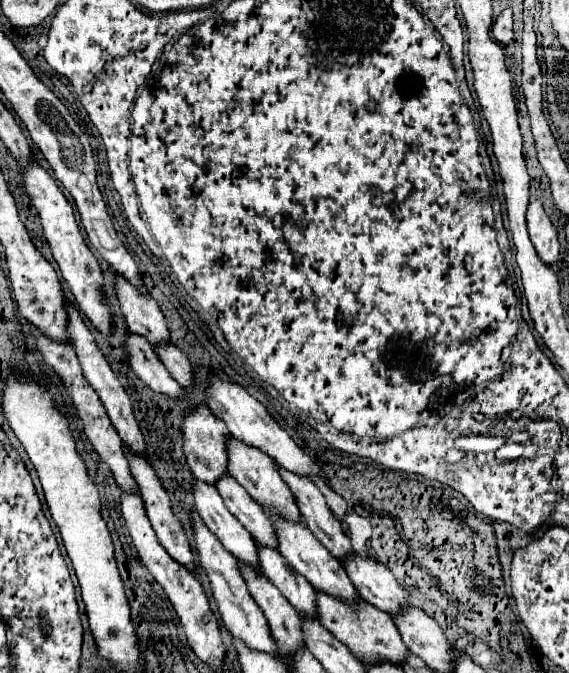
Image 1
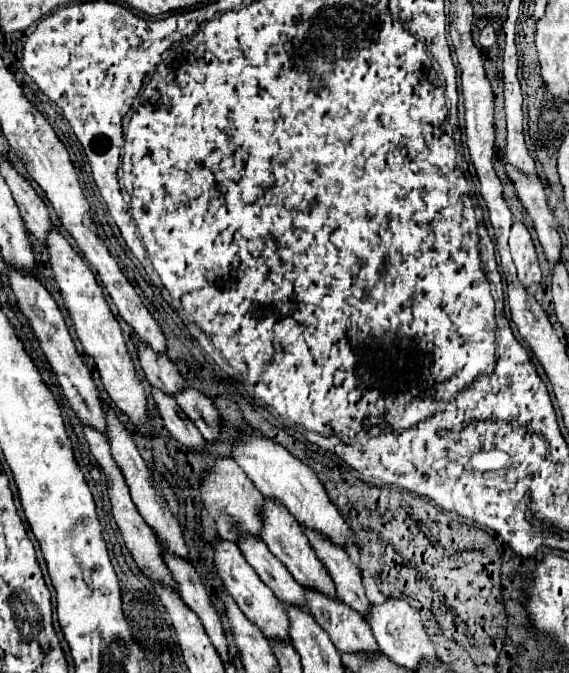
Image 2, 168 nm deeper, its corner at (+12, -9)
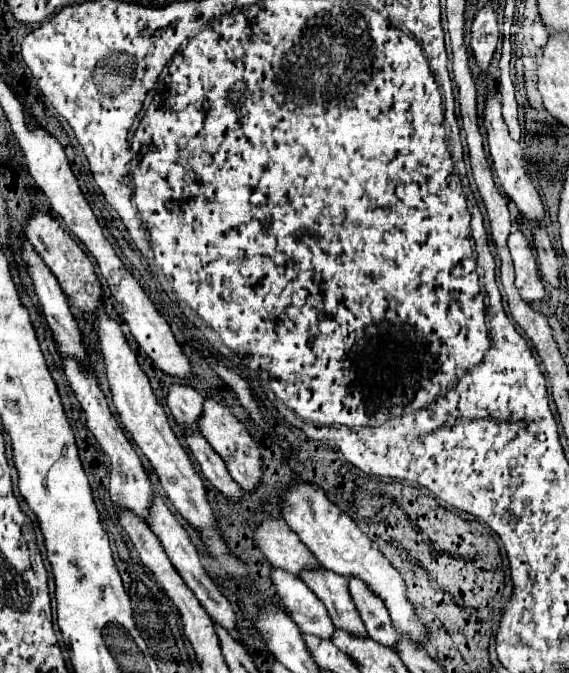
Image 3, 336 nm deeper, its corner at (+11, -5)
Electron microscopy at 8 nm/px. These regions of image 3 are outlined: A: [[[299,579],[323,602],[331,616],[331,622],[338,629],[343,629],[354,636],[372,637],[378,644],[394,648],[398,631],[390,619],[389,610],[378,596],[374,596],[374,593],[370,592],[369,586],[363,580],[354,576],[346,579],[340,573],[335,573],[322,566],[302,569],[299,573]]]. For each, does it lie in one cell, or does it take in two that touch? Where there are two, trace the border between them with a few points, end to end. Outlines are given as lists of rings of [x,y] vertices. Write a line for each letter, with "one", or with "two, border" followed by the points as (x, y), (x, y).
A: two, border (347, 579), (350, 599), (368, 635)

